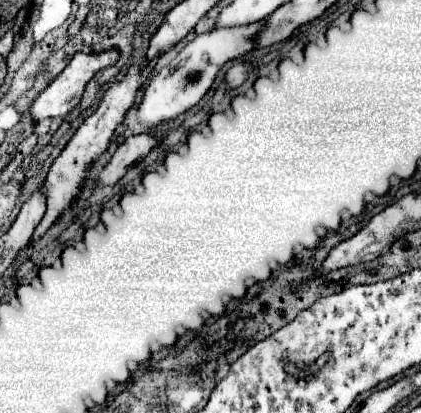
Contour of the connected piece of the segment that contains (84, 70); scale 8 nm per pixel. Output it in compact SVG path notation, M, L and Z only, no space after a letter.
M109 50L109 52L99 52L99 54L75 54L71 58L71 62L67 64L67 68L45 88L39 92L39 96L31 102L29 106L29 116L37 122L37 120L43 120L43 118L55 118L55 116L65 116L69 110L73 110L79 100L81 100L81 94L85 90L85 84L93 78L95 72L99 72L101 68L105 66L113 66L117 62L119 54L115 50Z

